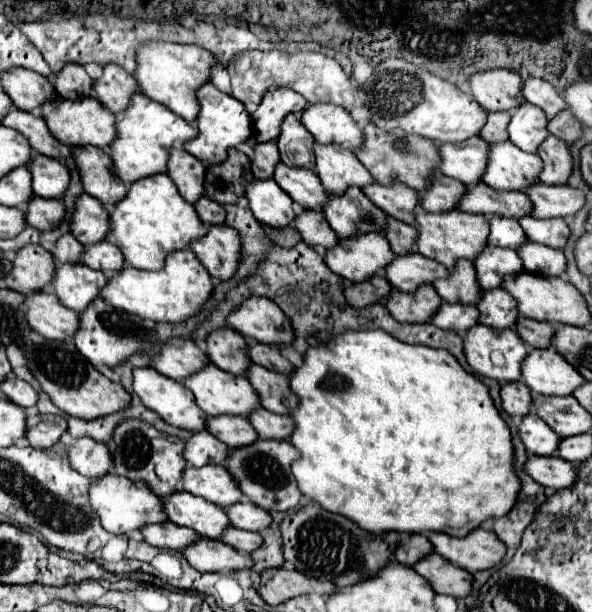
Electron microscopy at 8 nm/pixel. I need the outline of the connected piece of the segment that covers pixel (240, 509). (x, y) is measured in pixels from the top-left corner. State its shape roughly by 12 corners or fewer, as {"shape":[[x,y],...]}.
{"shape":[[252,502],[226,508],[234,528],[262,532],[272,518]]}

